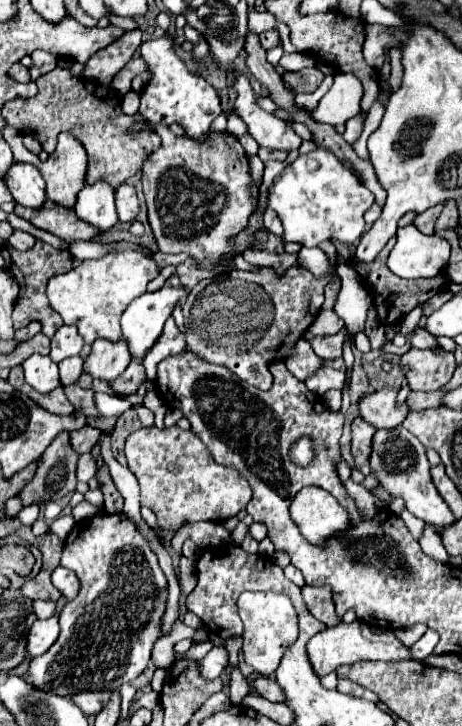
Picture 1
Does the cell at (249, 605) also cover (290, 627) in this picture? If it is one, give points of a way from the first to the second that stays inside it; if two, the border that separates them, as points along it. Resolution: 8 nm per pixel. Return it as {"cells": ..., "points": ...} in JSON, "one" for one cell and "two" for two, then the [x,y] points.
{"cells":"one","points":[[269,613]]}

